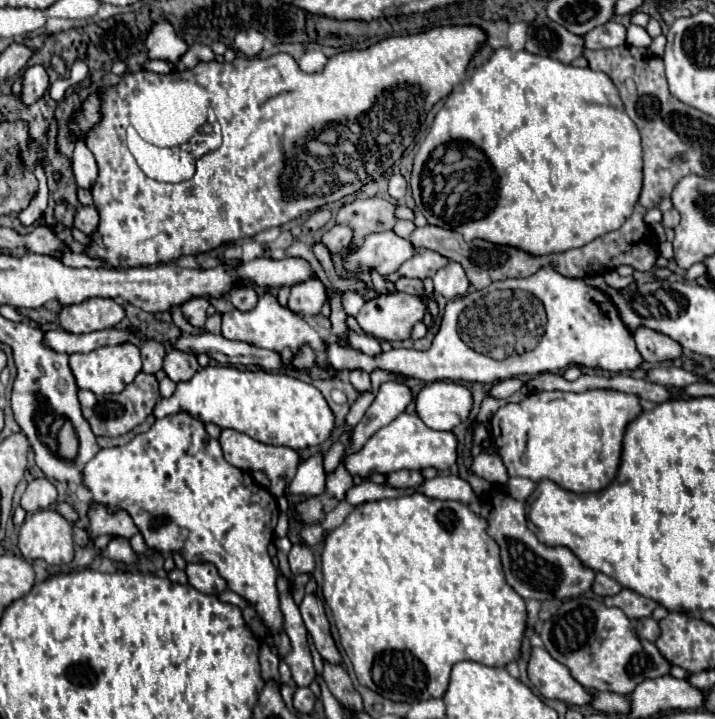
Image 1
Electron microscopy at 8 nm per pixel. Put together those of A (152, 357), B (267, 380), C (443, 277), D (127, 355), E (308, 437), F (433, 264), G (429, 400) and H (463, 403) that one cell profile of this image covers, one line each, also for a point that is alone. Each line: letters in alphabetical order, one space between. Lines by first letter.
A
B E
C
D
F
G H

